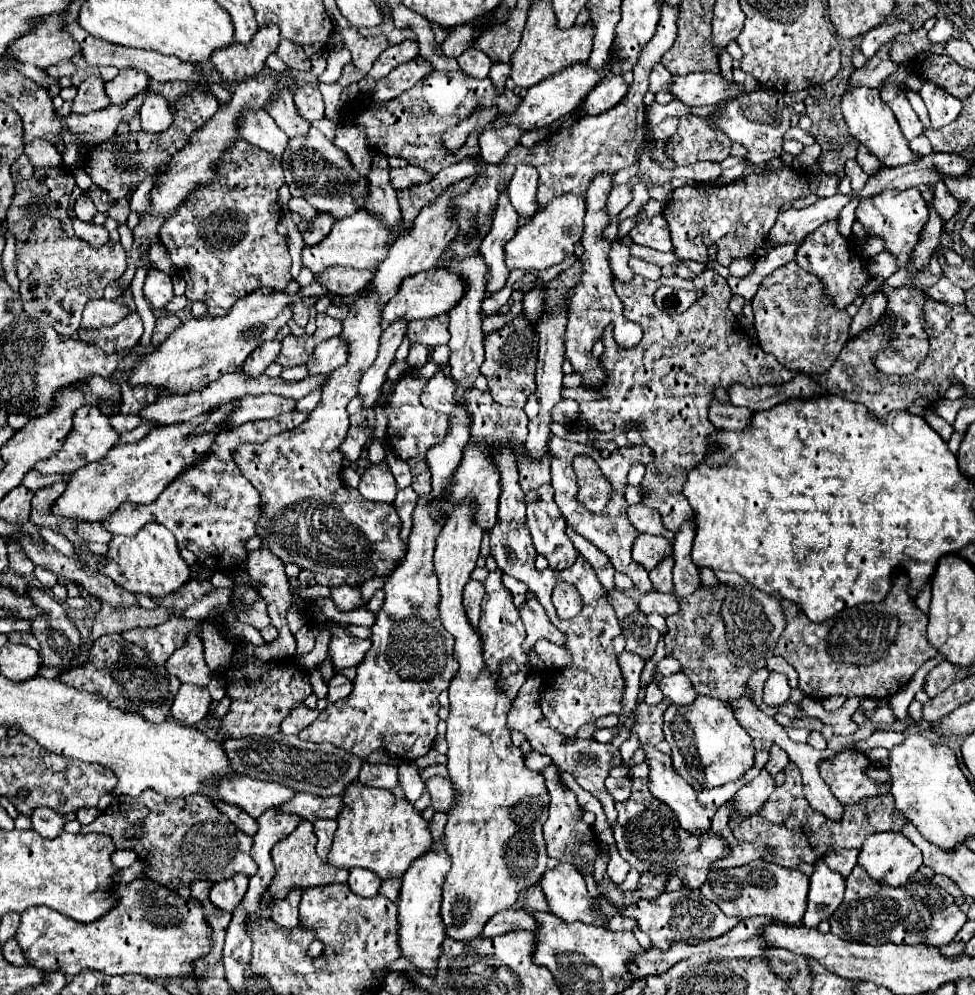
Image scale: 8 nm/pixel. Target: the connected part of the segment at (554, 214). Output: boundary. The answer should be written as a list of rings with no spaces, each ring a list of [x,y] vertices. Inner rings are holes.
[[[562,195],[550,201],[546,209],[540,209],[530,223],[518,229],[518,233],[504,245],[506,251],[506,267],[510,271],[524,269],[524,271],[544,271],[558,263],[562,263],[566,257],[574,255],[574,245],[582,237],[582,219],[586,213],[586,203],[580,197],[574,195]]]

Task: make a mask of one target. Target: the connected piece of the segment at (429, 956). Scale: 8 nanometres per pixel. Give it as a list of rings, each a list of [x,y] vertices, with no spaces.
[[[434,847],[420,855],[406,875],[402,877],[402,891],[398,897],[398,921],[400,921],[400,947],[402,953],[412,961],[416,969],[422,969],[426,975],[434,975],[436,959],[442,953],[440,945],[446,937],[444,921],[440,917],[440,901],[442,901],[442,885],[450,871],[450,855],[446,849],[436,851]]]

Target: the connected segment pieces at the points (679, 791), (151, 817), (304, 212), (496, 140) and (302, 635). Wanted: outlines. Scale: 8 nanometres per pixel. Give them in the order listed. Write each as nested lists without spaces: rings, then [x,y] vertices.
[[[646,745],[644,751],[646,751],[646,761],[648,761],[648,765],[650,765],[650,777],[648,777],[650,783],[648,783],[648,787],[650,787],[652,795],[654,795],[658,801],[666,803],[666,805],[674,811],[674,815],[678,817],[678,823],[680,823],[680,827],[682,827],[684,831],[688,831],[690,835],[696,835],[696,837],[710,831],[710,823],[712,823],[712,817],[714,817],[714,813],[718,811],[718,807],[720,807],[722,803],[730,801],[730,799],[736,795],[736,791],[738,791],[742,785],[746,785],[746,781],[754,779],[761,771],[761,769],[752,767],[752,769],[746,771],[744,777],[738,779],[738,781],[730,781],[730,783],[726,783],[726,785],[722,785],[722,787],[708,789],[708,791],[694,791],[694,789],[674,771],[670,755],[660,753],[654,745]]]
[[[146,789],[136,799],[114,797],[110,807],[100,813],[90,825],[82,825],[80,832],[106,833],[112,837],[116,849],[124,849],[124,831],[130,823],[144,821],[146,831],[138,841],[134,841],[134,851],[142,863],[146,863],[144,875],[168,889],[178,889],[190,885],[196,879],[204,881],[224,881],[236,873],[252,877],[256,873],[254,859],[250,857],[252,837],[238,831],[230,819],[214,809],[210,799],[202,795],[188,795],[180,799],[166,799],[154,789]]]
[[[292,197],[290,199],[290,211],[300,213],[304,219],[316,219],[318,217],[318,213],[312,209],[312,205],[308,205],[308,201],[302,199],[302,197]]]
[[[502,127],[494,131],[484,131],[478,139],[480,155],[488,165],[504,165],[506,155],[514,145],[518,145],[522,129],[518,127]]]
[[[304,625],[296,635],[296,653],[298,655],[306,655],[314,649],[314,633],[310,625]]]

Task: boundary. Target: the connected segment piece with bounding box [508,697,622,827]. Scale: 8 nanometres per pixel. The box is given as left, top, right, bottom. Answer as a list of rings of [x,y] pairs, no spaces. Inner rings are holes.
[[[516,697],[512,701],[512,709],[510,709],[510,717],[508,717],[508,725],[512,731],[520,731],[528,737],[530,745],[534,751],[538,753],[544,753],[544,755],[550,755],[552,761],[562,769],[562,771],[568,771],[574,775],[574,779],[578,781],[578,785],[582,789],[586,789],[588,793],[592,793],[600,803],[602,803],[602,809],[606,813],[606,819],[610,823],[610,827],[616,825],[616,809],[614,809],[614,799],[606,793],[604,789],[604,779],[610,775],[610,769],[620,765],[622,763],[622,757],[620,757],[620,751],[610,745],[610,743],[598,743],[596,739],[578,739],[578,737],[566,737],[566,735],[560,735],[556,733],[554,729],[550,729],[546,717],[542,715],[540,711],[540,705],[538,705],[538,697]]]

